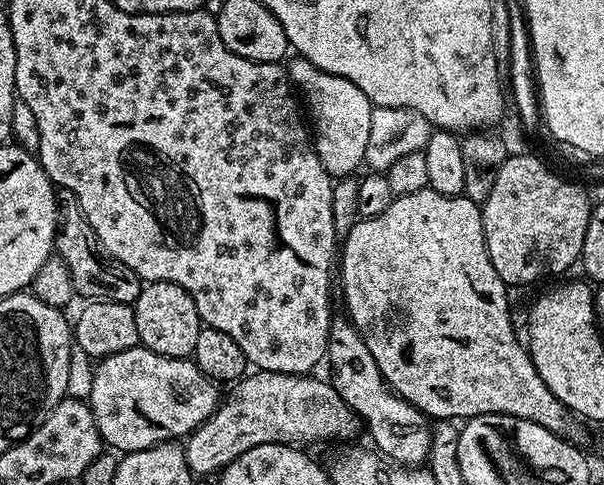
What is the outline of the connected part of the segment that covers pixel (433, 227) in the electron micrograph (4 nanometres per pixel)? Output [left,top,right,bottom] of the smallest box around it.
[341,192,576,436]

